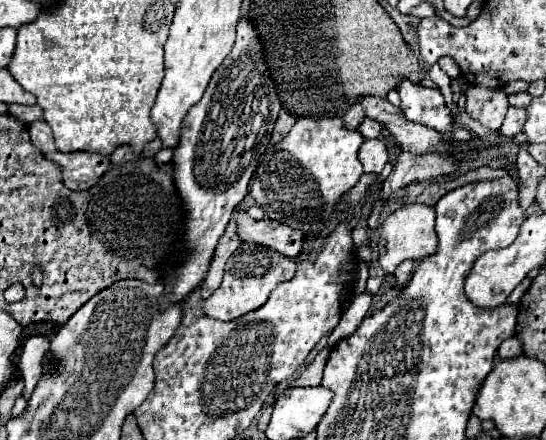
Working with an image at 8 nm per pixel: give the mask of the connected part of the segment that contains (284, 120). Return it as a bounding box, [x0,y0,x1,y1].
[271,111,295,143]

